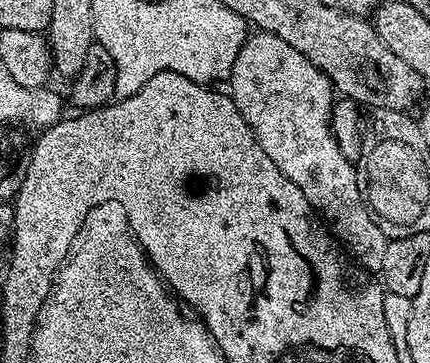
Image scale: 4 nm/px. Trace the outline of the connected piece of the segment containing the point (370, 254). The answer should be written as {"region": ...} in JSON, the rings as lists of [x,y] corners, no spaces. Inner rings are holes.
{"region":[[[254,31],[240,47],[240,55],[236,55],[236,63],[228,78],[229,85],[228,96],[236,103],[244,123],[248,123],[260,147],[264,147],[264,155],[268,155],[268,159],[272,159],[272,163],[276,163],[276,167],[280,167],[280,171],[284,171],[284,175],[304,191],[304,199],[308,199],[331,234],[344,246],[345,252],[361,268],[374,275],[381,274],[388,233],[370,212],[370,206],[362,196],[362,187],[353,181],[359,174],[355,162],[344,157],[333,137],[330,116],[333,115],[336,90],[329,79],[308,58],[300,55],[296,47],[288,47],[288,43],[275,33]]]}

